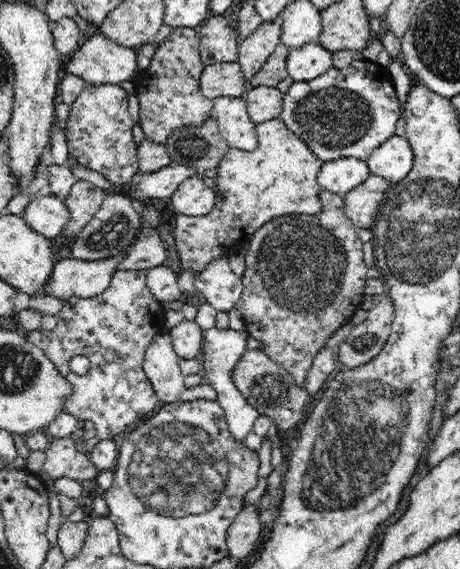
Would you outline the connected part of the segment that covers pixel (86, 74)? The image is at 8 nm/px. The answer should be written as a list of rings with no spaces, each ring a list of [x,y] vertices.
[[[97,31],[84,38],[81,46],[70,57],[64,59],[64,70],[94,86],[133,81],[140,75],[136,49],[122,47]]]

